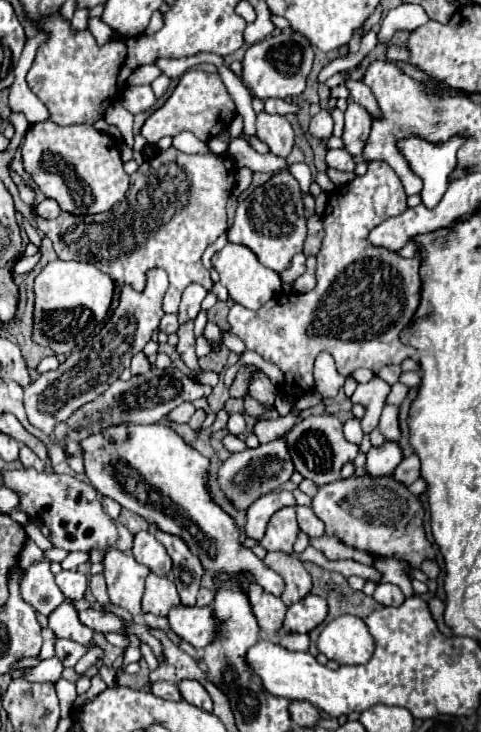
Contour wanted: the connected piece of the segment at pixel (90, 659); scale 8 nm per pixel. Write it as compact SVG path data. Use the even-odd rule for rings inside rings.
M93 646L79 662L77 662L77 666L75 666L75 670L77 672L85 672L89 666L93 666L99 658L103 658L103 650L99 648L99 646Z

